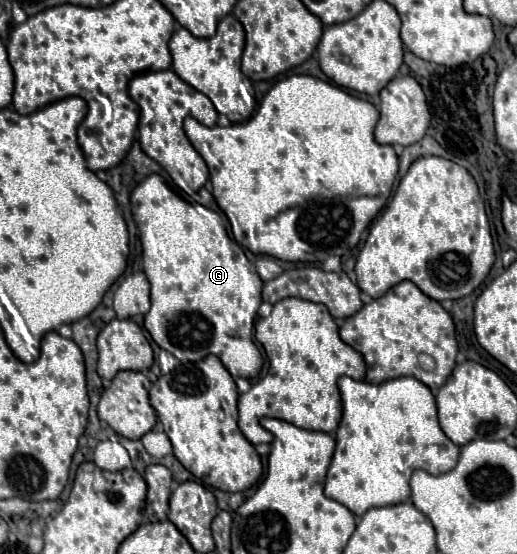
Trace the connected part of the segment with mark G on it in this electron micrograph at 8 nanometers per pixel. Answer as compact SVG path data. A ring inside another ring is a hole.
M150 174L130 196L132 214L142 242L144 274L150 282L152 306L144 316L144 326L152 340L176 356L180 362L198 362L214 354L228 368L232 378L256 378L262 370L262 354L252 340L255 320L262 298L263 281L242 246L230 240L220 214L200 204L186 202L174 194L158 174Z

